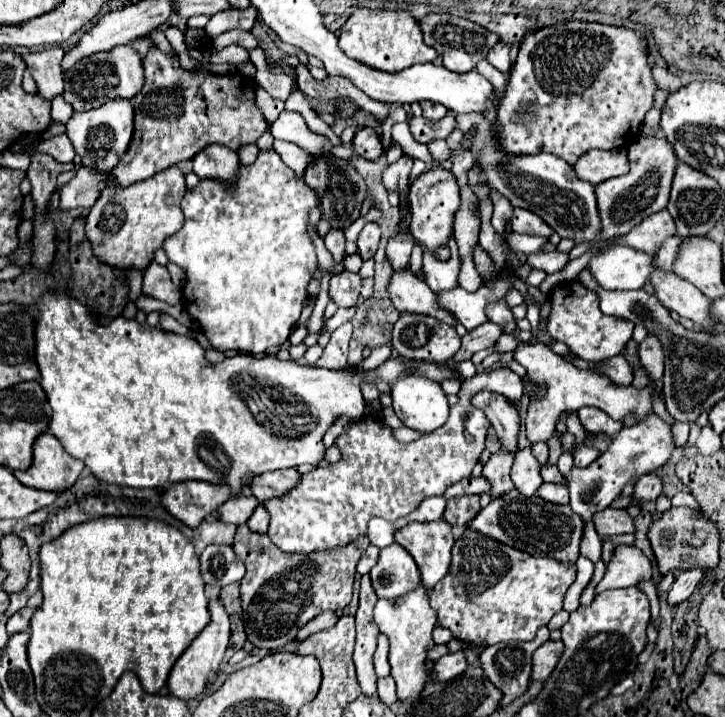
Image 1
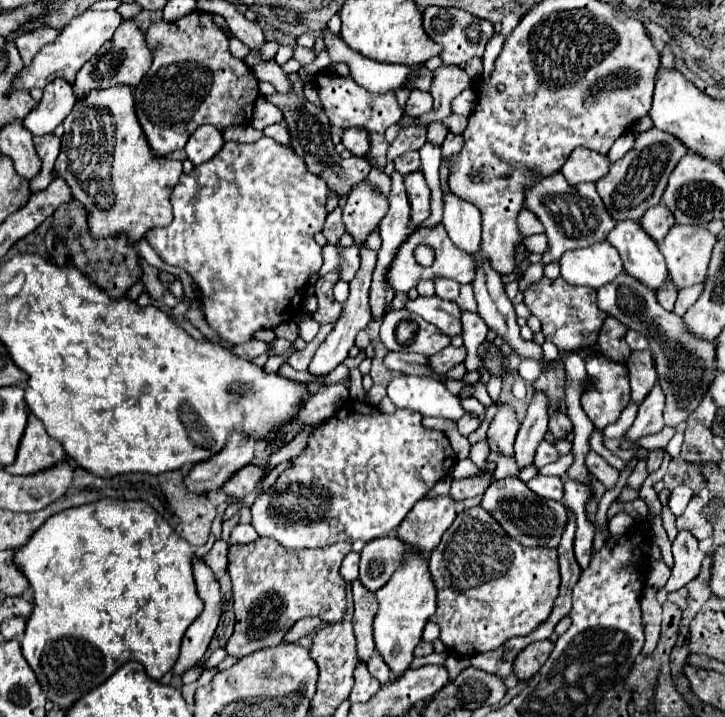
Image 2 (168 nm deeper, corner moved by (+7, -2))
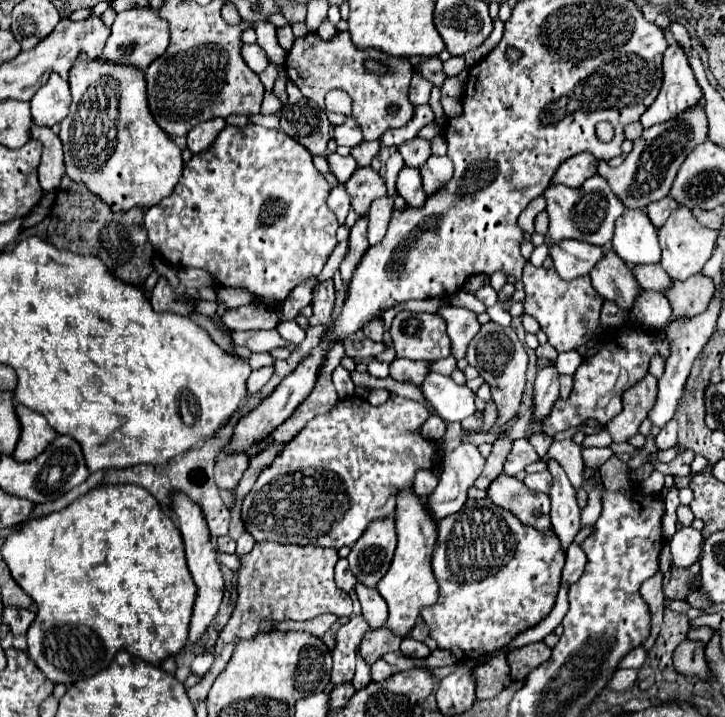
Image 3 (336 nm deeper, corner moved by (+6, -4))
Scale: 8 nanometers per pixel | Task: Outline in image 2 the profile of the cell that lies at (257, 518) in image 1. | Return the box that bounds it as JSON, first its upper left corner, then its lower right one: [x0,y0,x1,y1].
[229,523,259,545]

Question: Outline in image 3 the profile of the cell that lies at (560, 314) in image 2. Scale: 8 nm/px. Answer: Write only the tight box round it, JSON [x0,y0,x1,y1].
[522,261,604,351]

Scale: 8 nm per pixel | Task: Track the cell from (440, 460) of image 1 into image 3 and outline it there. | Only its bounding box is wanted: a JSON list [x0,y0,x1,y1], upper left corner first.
[242,397,440,549]

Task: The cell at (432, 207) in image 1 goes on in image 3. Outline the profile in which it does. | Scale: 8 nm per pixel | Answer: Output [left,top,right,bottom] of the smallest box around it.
[396,167,426,207]

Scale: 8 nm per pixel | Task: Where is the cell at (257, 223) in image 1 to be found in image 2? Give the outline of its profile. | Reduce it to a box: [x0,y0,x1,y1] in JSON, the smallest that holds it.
[145,137,329,345]

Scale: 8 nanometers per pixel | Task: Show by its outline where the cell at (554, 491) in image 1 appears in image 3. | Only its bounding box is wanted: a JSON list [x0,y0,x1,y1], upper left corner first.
[524,471,550,493]

